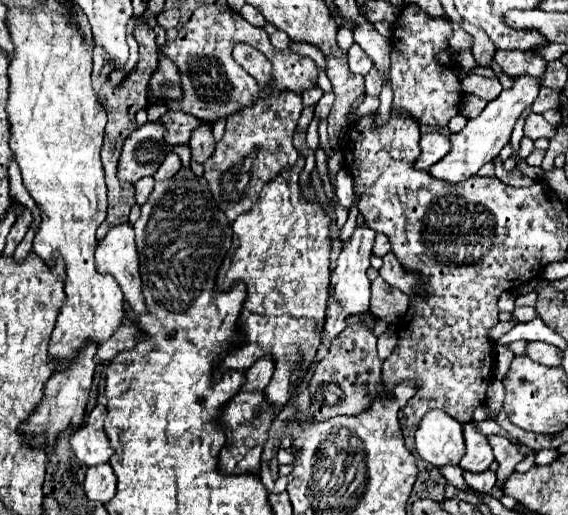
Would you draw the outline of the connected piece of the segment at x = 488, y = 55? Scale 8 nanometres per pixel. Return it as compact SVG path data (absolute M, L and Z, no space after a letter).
M463 22L463 28L475 38L475 44L473 44L473 56L475 56L475 60L477 60L477 64L481 66L481 68L489 68L491 66L491 60L493 60L493 54L495 54L495 46L491 44L491 40L477 28L473 28L471 24L465 24Z

